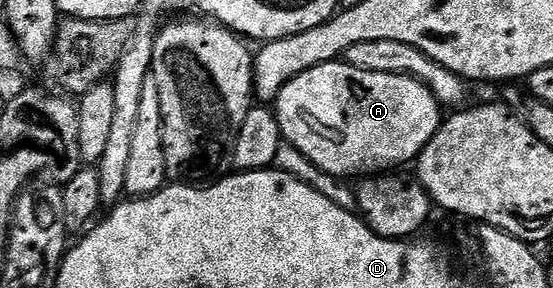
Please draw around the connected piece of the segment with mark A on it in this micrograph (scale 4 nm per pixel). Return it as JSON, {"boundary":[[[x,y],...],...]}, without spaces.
{"boundary":[[[336,61],[334,63],[322,63],[313,69],[309,69],[305,73],[301,73],[297,77],[293,77],[293,81],[289,81],[281,89],[279,98],[274,100],[273,110],[275,116],[279,119],[279,127],[283,131],[283,138],[290,146],[295,147],[301,153],[305,153],[305,157],[309,157],[309,161],[313,161],[323,171],[327,171],[336,177],[348,177],[347,175],[359,175],[358,177],[371,177],[376,173],[387,173],[392,169],[399,169],[402,163],[418,160],[420,153],[425,149],[425,145],[429,145],[429,141],[437,133],[441,122],[441,104],[435,95],[423,82],[419,79],[413,79],[409,75],[394,75],[393,73],[385,73],[384,71],[366,71],[365,69],[357,69],[353,65],[349,65],[345,61]]]}

